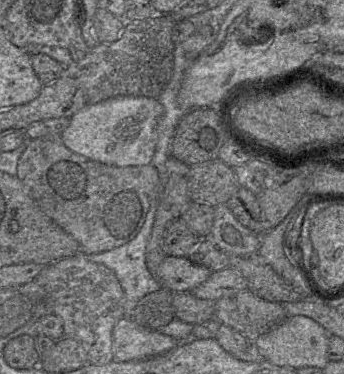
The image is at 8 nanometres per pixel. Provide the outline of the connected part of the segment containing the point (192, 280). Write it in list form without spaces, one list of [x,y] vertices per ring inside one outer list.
[[[166,256],[157,271],[161,285],[174,292],[190,292],[205,282],[212,271],[192,263],[187,257]]]

